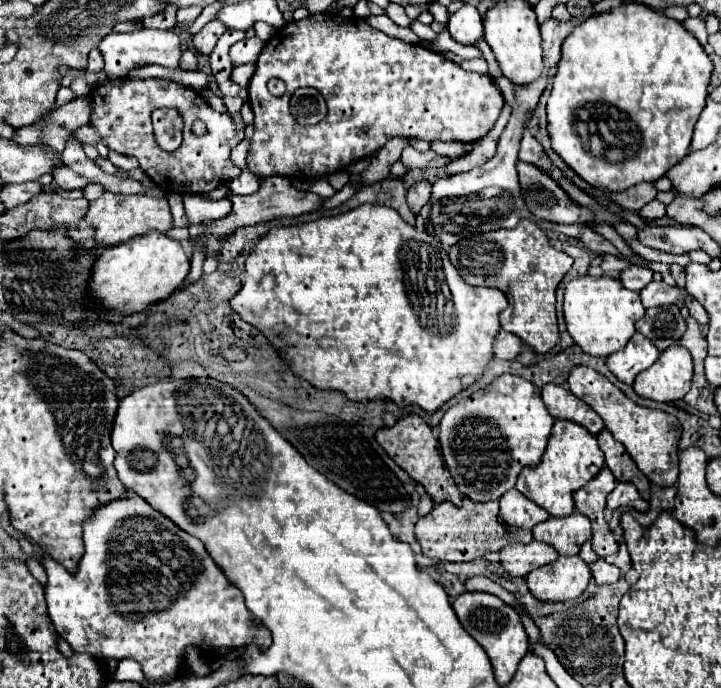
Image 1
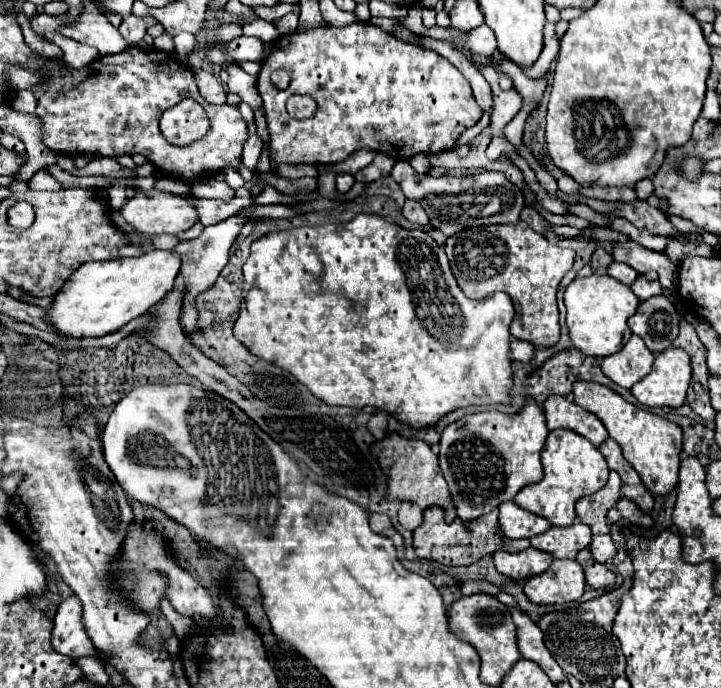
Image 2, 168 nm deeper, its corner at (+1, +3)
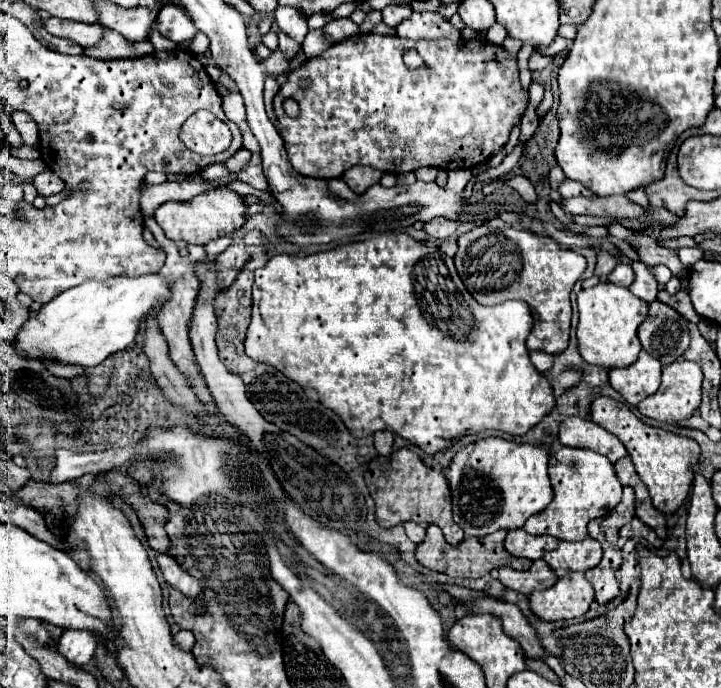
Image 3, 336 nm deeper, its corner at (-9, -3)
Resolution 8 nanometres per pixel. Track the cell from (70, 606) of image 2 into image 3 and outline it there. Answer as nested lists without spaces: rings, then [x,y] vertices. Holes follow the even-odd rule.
[[[65,630],[57,642],[57,650],[69,664],[83,666],[93,658],[97,640],[91,632],[85,630]]]

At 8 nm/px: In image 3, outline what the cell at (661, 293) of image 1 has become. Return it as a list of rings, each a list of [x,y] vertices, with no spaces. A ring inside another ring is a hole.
[[[633,262],[631,266],[633,266],[633,270],[635,270],[635,280],[633,280],[633,284],[629,286],[629,290],[631,290],[637,298],[641,298],[641,300],[645,300],[645,302],[657,300],[657,280],[655,280],[655,276],[653,276],[653,268],[647,266],[647,264],[643,264],[643,262]]]

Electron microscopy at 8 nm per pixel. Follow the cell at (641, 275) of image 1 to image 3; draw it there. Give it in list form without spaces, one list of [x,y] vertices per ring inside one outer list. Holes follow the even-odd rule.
[[[617,264],[617,268],[607,276],[607,282],[613,282],[613,284],[621,284],[621,286],[631,286],[635,274],[633,274],[633,268],[631,264]]]

